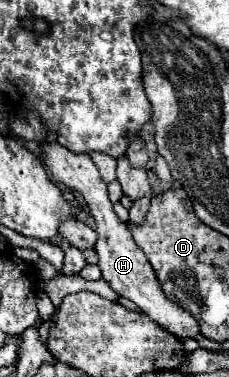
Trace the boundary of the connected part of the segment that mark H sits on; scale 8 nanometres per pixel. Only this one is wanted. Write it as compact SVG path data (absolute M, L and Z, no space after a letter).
M41 142L41 158L45 162L45 166L49 168L51 176L57 182L63 182L69 188L75 188L77 192L83 194L95 224L97 224L97 244L95 250L99 254L99 268L103 278L109 282L109 286L119 294L125 296L129 300L133 300L139 308L143 308L145 314L149 314L151 320L155 320L161 328L165 328L167 332L171 332L177 338L191 338L195 334L199 334L197 322L193 320L193 316L187 316L187 310L179 310L179 306L171 300L167 300L167 296L163 294L155 272L151 268L151 264L147 262L145 254L137 248L137 244L131 238L131 232L127 228L127 224L123 224L117 214L113 212L113 204L107 196L107 184L101 180L95 164L91 162L91 158L87 154L75 154L67 148L63 148L57 142Z

